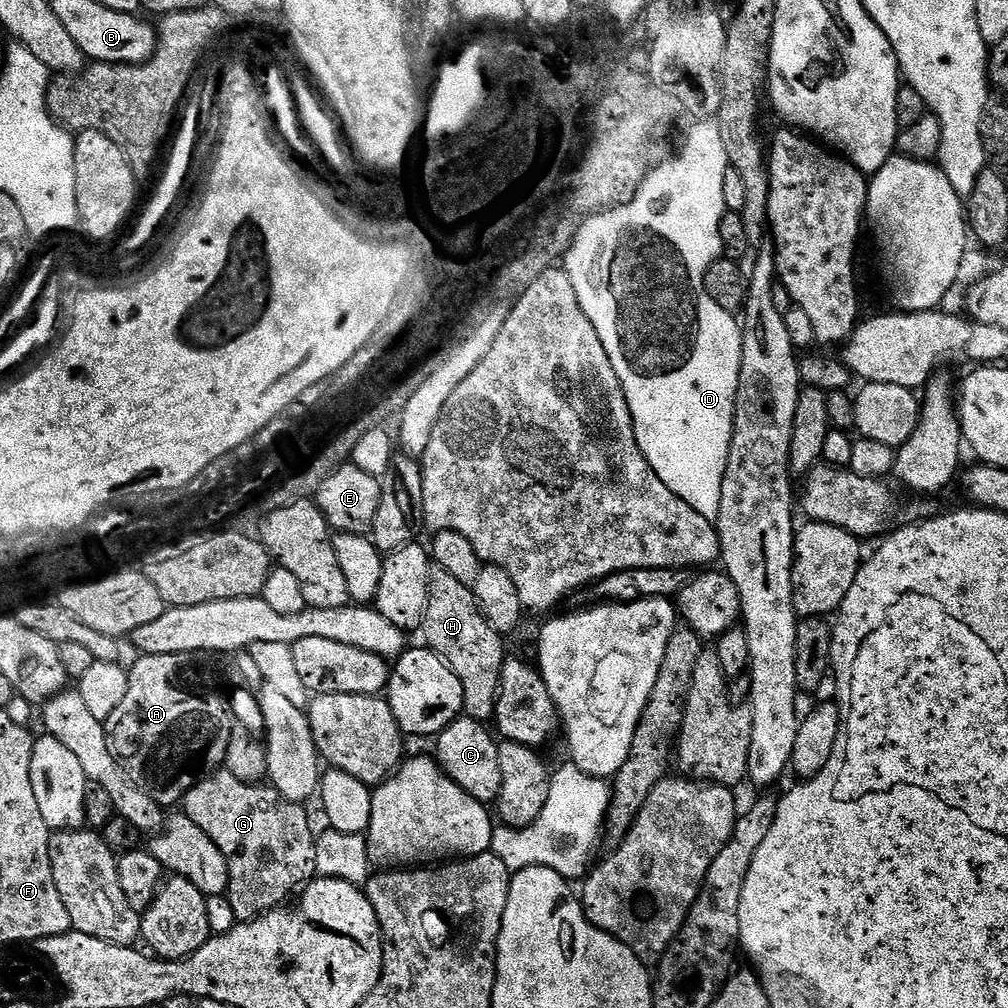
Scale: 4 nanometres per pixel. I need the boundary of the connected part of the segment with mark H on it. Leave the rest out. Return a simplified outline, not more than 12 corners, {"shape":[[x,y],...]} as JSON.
{"shape":[[430,574],[427,647],[458,674],[464,712],[491,721],[506,659],[475,591]]}

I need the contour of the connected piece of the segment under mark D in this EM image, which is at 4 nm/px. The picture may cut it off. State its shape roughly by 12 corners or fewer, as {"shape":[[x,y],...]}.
{"shape":[[700,122],[563,257],[642,454],[714,522],[741,321]]}

